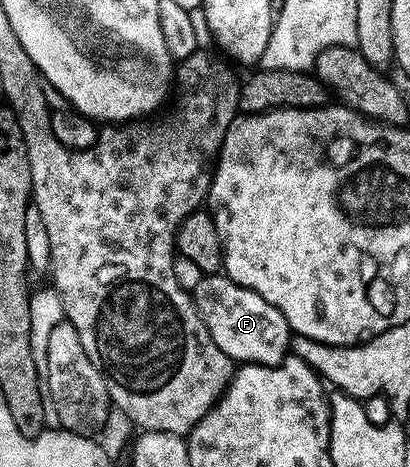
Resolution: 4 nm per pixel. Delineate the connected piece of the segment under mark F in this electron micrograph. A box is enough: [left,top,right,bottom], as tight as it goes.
[193,273,293,367]

